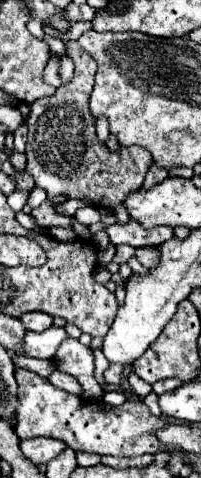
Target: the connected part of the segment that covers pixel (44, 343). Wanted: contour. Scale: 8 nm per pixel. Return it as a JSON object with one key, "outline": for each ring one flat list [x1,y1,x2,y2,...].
{"outline":[[51,326,41,334,35,332,27,332,25,340,23,340,23,354,25,356,33,356,33,358,53,358,59,344,67,338,65,328,59,326]]}

